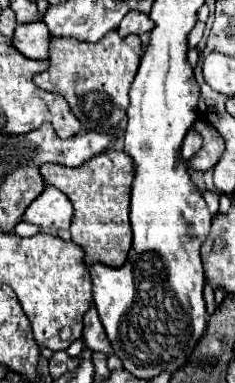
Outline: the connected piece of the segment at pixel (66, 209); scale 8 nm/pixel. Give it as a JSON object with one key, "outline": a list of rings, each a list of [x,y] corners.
{"outline":[[[45,187],[45,191],[27,207],[23,221],[37,225],[41,231],[69,229],[73,217],[73,207],[67,195],[57,187]]]}

